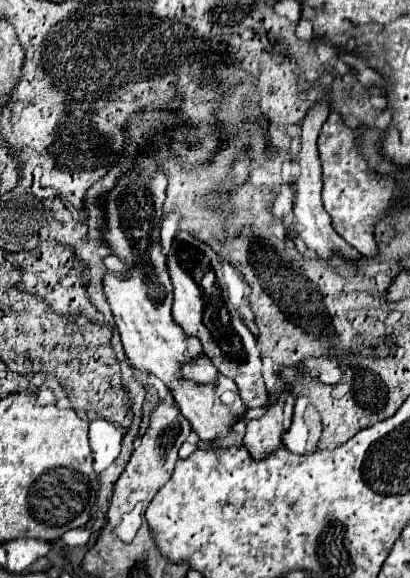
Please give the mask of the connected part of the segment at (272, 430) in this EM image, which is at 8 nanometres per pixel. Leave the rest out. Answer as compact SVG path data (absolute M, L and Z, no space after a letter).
M283 391L273 403L267 405L263 417L251 419L247 423L245 447L253 453L253 457L263 457L269 451L281 447L281 435L291 425L295 395Z

